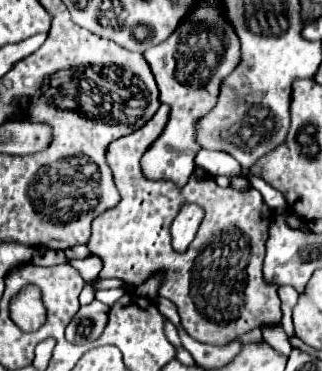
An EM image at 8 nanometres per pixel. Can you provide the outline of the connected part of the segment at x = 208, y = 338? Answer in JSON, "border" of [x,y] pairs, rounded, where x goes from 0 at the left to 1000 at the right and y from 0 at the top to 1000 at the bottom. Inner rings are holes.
{"border":[[[503,283],[441,348],[379,375],[360,375],[335,396],[335,445],[354,466],[354,488],[379,526],[379,542],[373,542],[373,558],[342,563],[335,574],[317,574],[311,585],[298,585],[298,596],[286,601],[286,639],[280,639],[273,671],[292,687],[304,687],[323,709],[323,725],[311,730],[317,752],[360,747],[360,752],[398,757],[429,774],[447,757],[460,757],[460,747],[497,736],[503,757],[497,757],[491,795],[528,806],[547,822],[578,898],[621,925],[708,930],[714,919],[727,919],[733,908],[783,887],[807,887],[820,876],[863,876],[876,860],[870,806],[857,790],[863,768],[832,763],[814,736],[832,612],[851,596],[851,569],[820,547],[807,515],[783,504],[758,515],[689,509],[671,499],[671,482],[658,472],[615,482],[609,466],[596,466],[571,504],[553,504],[534,488],[509,488],[509,482],[478,488],[478,482],[447,477],[435,456],[435,429],[453,412],[453,402],[466,402],[466,391],[484,380],[484,369],[503,364],[522,332],[522,315],[528,315],[528,288]],[[578,547],[621,553],[640,580],[596,660],[571,682],[547,682],[528,660],[528,601],[540,596],[540,585]]]}

